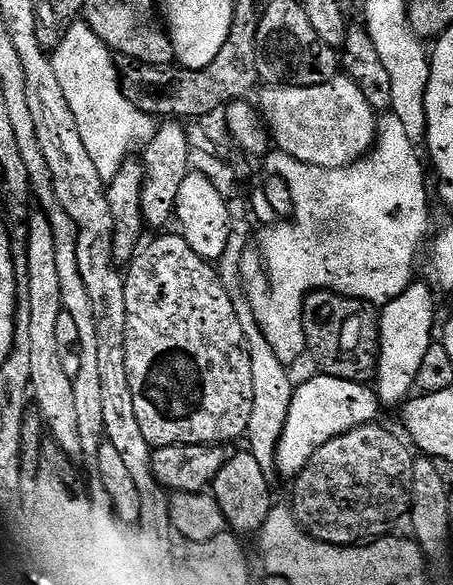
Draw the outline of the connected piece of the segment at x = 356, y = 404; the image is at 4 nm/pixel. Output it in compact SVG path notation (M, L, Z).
M320 374L296 385L291 398L291 410L287 410L287 422L283 426L281 441L277 447L276 471L288 478L295 478L319 446L331 438L352 428L372 424L378 419L379 397L372 387L360 379L348 380L342 376Z

